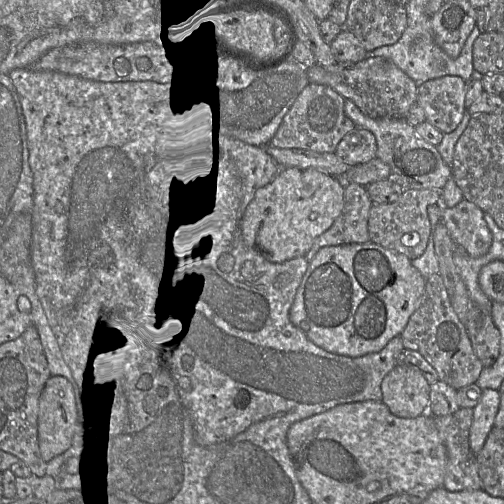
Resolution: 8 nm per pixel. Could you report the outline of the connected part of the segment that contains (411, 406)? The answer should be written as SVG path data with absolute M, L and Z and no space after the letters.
M399 363L382 380L382 402L396 416L414 418L428 412L430 384L418 369Z

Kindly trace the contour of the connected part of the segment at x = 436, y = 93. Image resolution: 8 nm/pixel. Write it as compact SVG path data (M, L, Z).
M443 76L417 87L416 103L423 109L427 122L443 134L453 132L462 121L466 81L459 76Z

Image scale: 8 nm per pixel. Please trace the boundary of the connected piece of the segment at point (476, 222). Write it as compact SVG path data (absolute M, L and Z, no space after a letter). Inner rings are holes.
M463 199L454 207L444 208L441 213L441 222L448 229L454 244L474 258L486 254L492 243L492 234L483 215L484 212L477 205L466 199Z

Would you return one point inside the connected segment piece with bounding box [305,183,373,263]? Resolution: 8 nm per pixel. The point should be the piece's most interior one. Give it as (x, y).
(351, 227)

